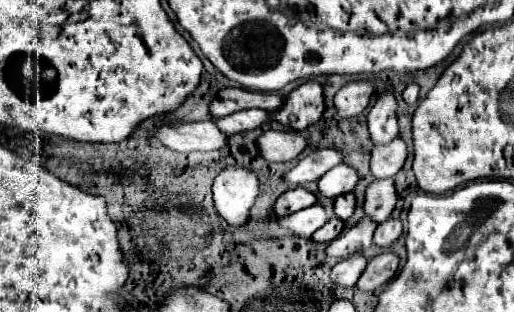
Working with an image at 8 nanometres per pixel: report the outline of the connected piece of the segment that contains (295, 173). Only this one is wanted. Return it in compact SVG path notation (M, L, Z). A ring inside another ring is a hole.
M319 148L309 154L305 154L287 174L285 182L291 186L301 186L305 182L319 180L325 172L329 172L333 166L343 162L343 154L335 148Z

